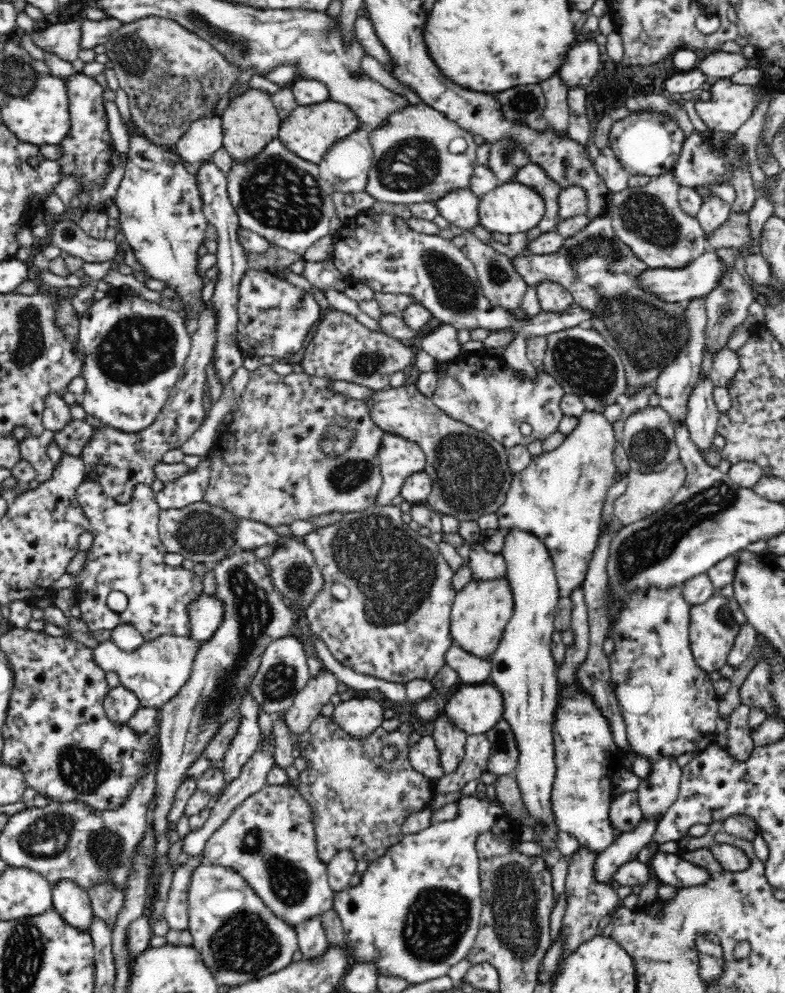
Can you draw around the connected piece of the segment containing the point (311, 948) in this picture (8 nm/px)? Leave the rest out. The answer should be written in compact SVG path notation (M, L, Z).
M316 916L300 922L295 926L298 936L298 945L302 952L302 960L322 957L329 950L326 932L322 927L320 917Z

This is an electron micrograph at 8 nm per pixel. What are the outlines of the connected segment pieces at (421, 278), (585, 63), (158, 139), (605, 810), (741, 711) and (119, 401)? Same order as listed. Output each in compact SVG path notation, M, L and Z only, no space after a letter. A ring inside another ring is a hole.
M373 209L360 212L357 216L344 220L341 228L332 237L334 252L330 261L344 275L346 284L360 282L360 284L369 286L374 292L410 295L412 302L424 305L436 320L451 324L457 330L466 328L471 331L474 328L488 328L488 330L494 331L511 328L523 336L545 337L552 332L579 326L588 320L591 322L593 317L591 310L586 310L576 303L572 303L570 308L566 308L564 312L542 311L527 321L516 312L506 311L504 307L490 306L490 301L482 295L482 287L478 282L473 262L467 257L463 248L456 247L452 241L446 240L440 235L422 234L417 230L412 230L408 226L407 220L388 212L377 214Z
M595 39L575 42L566 52L565 62L561 65L560 75L569 88L586 86L595 78L604 53L599 49Z
M149 16L134 22L122 22L104 44L108 65L119 81L119 88L128 96L131 119L139 130L155 144L172 144L188 130L190 123L206 114L238 78L240 70L231 66L212 45L177 22Z
M559 684L558 701L554 710L553 743L554 762L556 763L555 779L553 782L553 811L557 828L562 832L568 832L577 838L581 846L594 852L602 852L615 840L615 832L608 821L609 808L613 799L614 778L616 774L624 769L624 750L620 748L613 739L608 719L596 706L590 692L586 691L582 684L567 684L562 687Z
M740 702L736 710L730 712L726 718L728 743L724 747L727 751L739 761L744 762L755 749L754 741L750 737L751 727L748 725L748 705Z
M125 293L124 296L120 296L120 298L112 298L112 296L106 295L102 300L94 301L87 311L79 317L79 343L83 348L83 366L81 374L86 382L82 408L87 414L98 418L103 425L112 426L126 433L136 433L151 426L152 422L154 422L158 414L162 411L162 408L166 405L170 390L174 388L174 384L178 382L180 374L184 372L184 362L186 362L191 349L191 336L188 324L184 322L184 316L179 311L174 311L165 308L159 303L154 303L153 301L148 301L138 296Z

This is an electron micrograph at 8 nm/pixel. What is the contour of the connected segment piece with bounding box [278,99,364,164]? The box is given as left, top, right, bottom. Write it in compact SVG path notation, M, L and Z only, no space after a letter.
M328 99L315 105L298 105L292 114L281 122L278 137L300 158L319 164L333 144L356 132L362 125L364 124L348 105Z

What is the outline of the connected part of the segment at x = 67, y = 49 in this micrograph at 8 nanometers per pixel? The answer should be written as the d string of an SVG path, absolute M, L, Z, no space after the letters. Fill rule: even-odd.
M66 21L48 24L43 30L29 34L33 44L44 53L54 54L61 60L72 63L80 52L80 23Z

